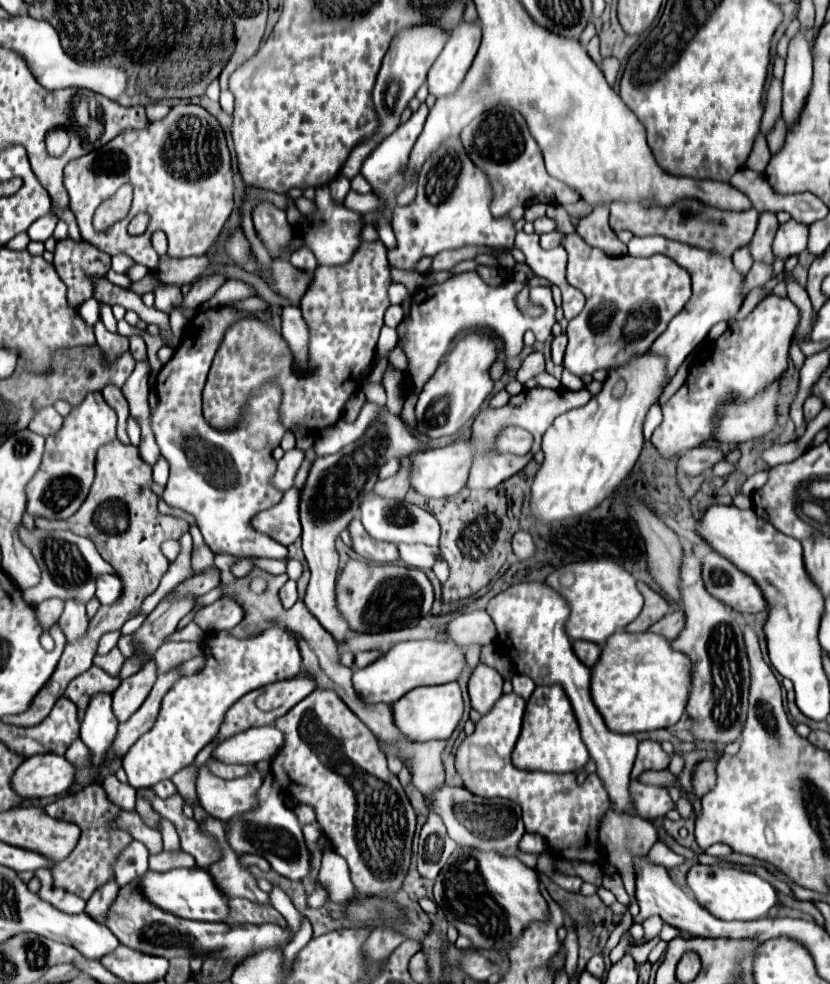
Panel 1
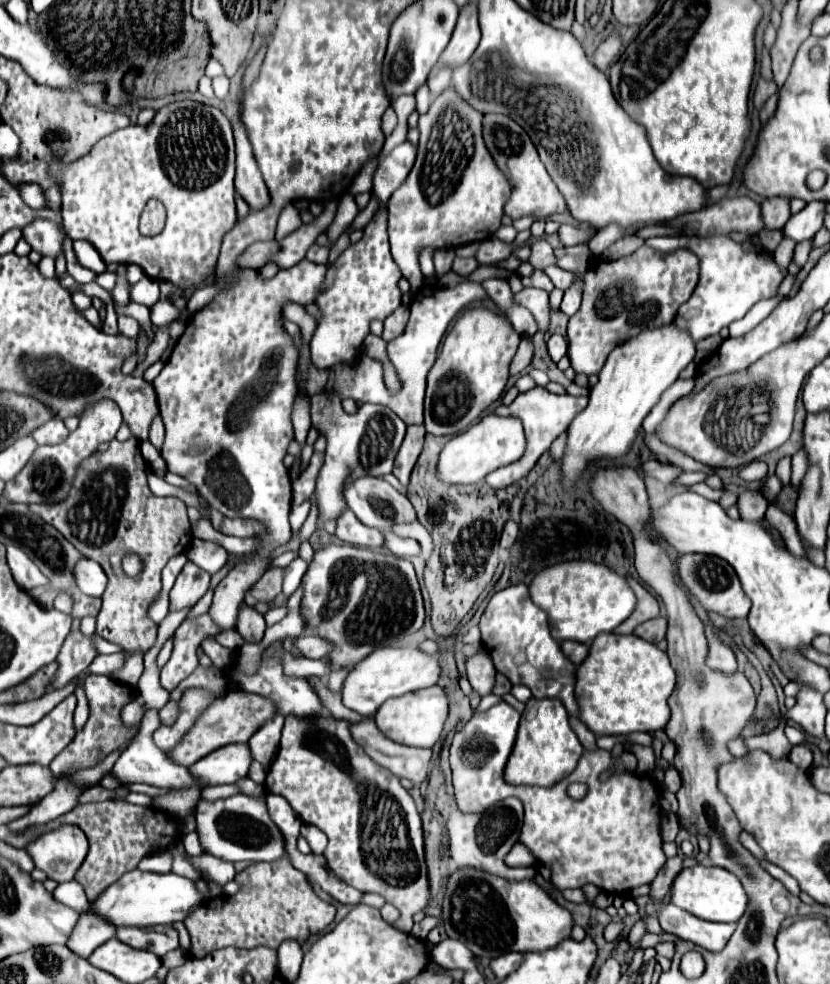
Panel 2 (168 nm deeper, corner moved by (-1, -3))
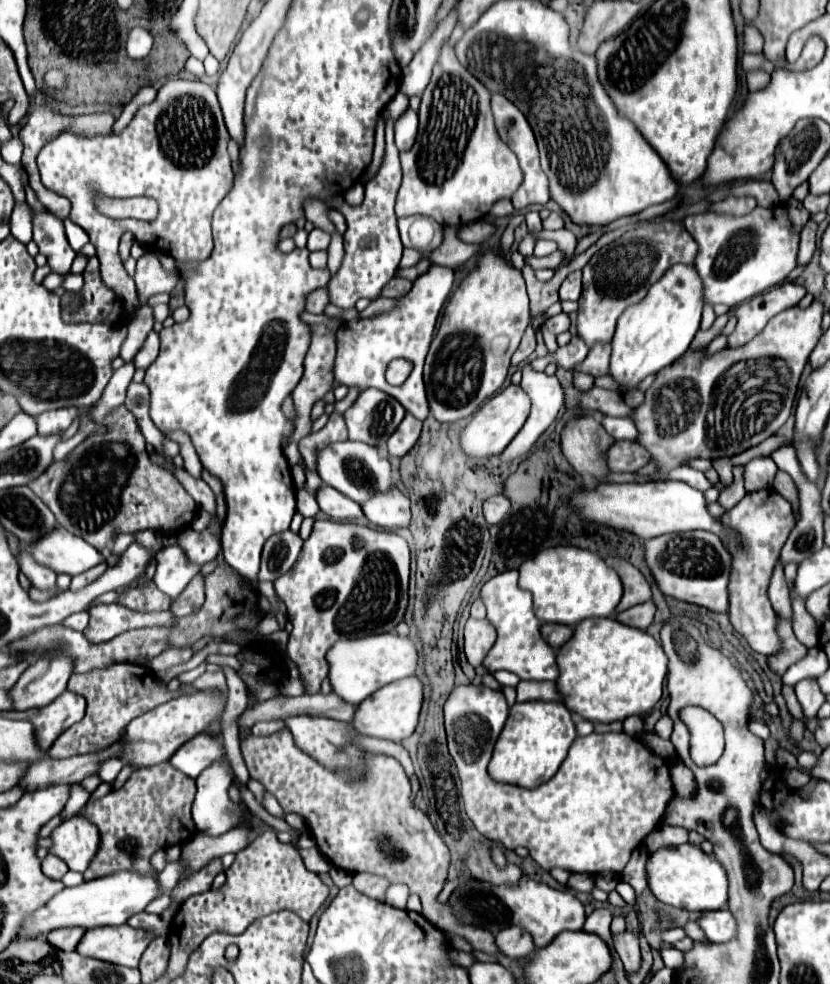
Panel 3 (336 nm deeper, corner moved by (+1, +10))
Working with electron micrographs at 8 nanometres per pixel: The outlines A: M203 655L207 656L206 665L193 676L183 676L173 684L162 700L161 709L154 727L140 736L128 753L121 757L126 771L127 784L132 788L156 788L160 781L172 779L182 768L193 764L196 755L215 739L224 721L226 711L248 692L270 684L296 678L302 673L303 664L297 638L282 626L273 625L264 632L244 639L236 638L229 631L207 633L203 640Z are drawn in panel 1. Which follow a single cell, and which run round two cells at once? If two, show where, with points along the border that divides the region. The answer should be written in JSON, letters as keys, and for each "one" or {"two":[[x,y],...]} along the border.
{"A":"one"}

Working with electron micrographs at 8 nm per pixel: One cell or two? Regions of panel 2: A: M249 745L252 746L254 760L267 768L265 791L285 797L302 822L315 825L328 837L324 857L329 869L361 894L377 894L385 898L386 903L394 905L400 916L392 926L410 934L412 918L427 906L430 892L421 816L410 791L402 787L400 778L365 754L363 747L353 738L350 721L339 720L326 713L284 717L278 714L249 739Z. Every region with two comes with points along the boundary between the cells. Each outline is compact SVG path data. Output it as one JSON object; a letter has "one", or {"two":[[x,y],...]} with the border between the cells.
{"A":{"two":[[283,717],[279,744],[267,768]]}}

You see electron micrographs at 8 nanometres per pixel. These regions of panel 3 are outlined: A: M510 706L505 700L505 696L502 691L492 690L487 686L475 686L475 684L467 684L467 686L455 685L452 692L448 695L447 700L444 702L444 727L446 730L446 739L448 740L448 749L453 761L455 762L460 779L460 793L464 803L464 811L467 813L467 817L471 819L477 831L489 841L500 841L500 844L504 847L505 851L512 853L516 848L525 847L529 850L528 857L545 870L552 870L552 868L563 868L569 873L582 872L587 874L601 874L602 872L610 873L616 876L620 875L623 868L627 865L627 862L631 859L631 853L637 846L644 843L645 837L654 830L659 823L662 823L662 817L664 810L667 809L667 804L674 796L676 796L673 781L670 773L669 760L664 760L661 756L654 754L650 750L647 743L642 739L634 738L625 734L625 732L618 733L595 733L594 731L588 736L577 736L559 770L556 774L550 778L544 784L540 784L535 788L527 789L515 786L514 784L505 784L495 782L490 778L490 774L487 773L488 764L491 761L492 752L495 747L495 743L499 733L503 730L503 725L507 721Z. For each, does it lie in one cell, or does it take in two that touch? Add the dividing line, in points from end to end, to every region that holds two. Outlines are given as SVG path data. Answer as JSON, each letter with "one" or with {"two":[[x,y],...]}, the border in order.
{"A":"one"}

